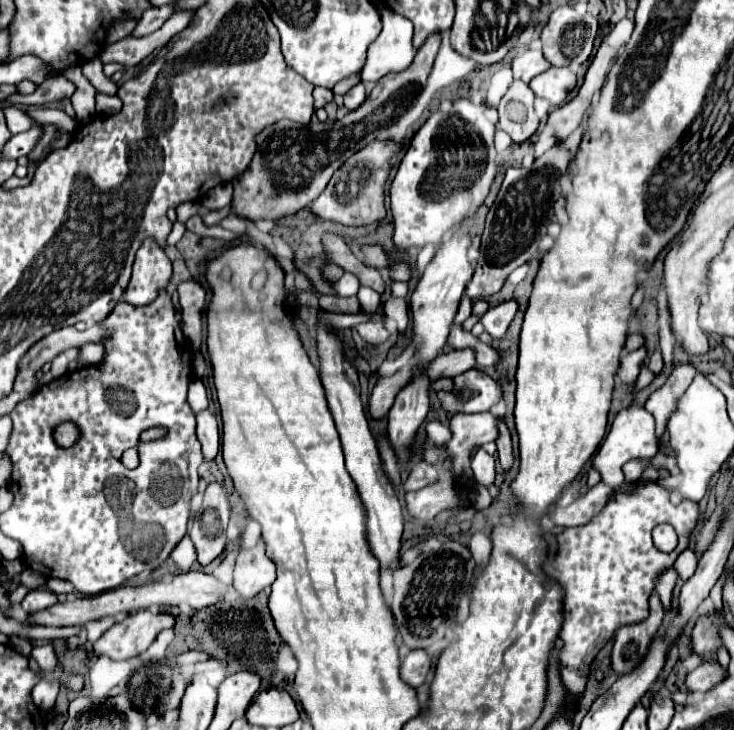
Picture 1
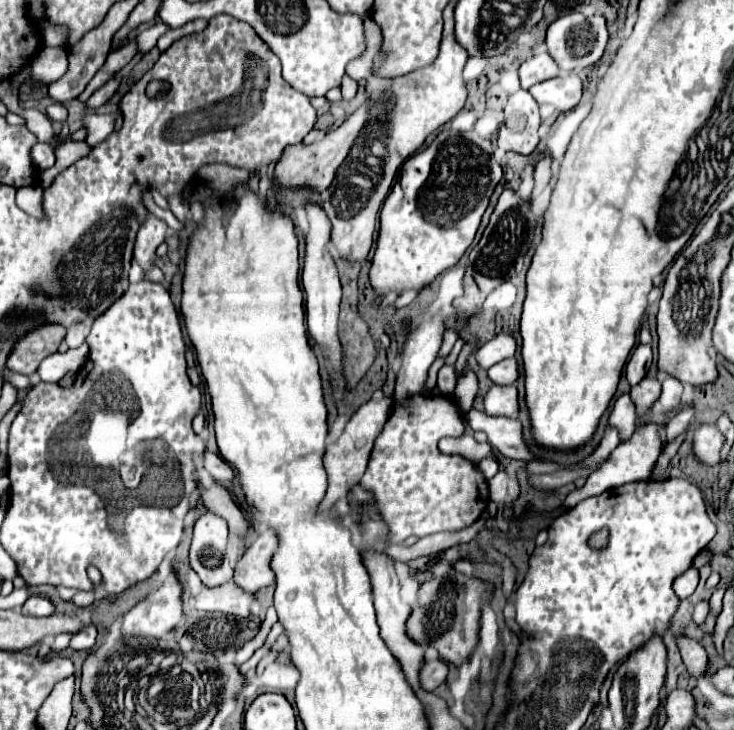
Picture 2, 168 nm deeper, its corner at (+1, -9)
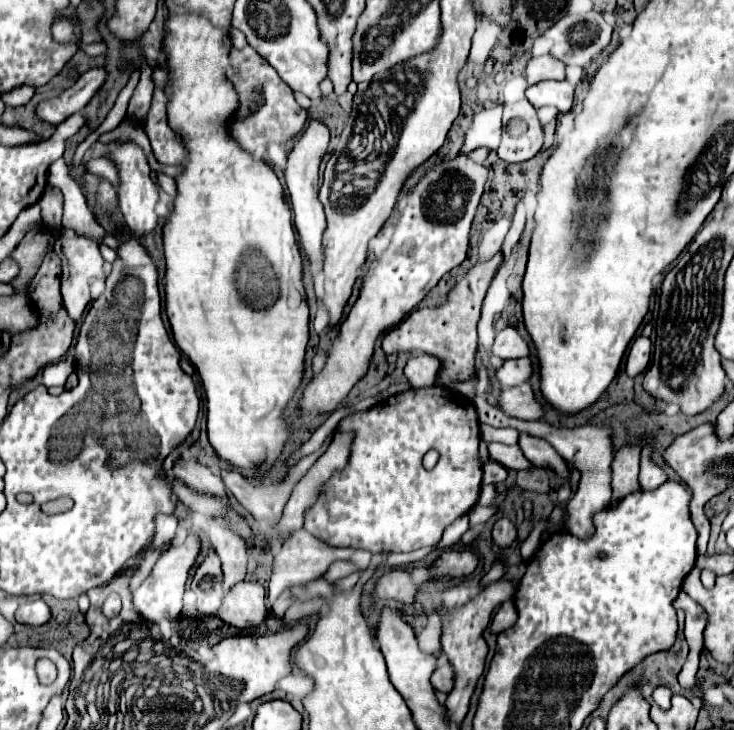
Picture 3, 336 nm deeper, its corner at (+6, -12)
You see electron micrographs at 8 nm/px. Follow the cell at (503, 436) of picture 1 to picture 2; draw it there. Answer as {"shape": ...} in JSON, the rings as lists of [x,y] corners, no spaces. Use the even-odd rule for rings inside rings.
{"shape":[[[496,473],[488,481],[490,489],[490,499],[492,501],[502,501],[504,507],[512,507],[512,503],[518,499],[520,489],[518,489],[518,479],[508,475],[508,473]]]}

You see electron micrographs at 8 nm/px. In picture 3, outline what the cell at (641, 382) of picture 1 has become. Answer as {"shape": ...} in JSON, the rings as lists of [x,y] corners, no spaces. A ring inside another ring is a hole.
{"shape":[[[507,418],[505,424],[535,436],[543,436],[571,468],[581,472],[579,488],[573,494],[573,498],[565,504],[565,514],[567,514],[567,530],[573,532],[573,536],[589,536],[589,532],[593,530],[593,524],[589,524],[589,516],[593,516],[597,508],[605,508],[605,504],[611,502],[611,464],[615,456],[613,428],[603,424],[587,424],[575,430],[565,430],[565,428],[551,428],[543,422],[521,422],[513,418]]]}

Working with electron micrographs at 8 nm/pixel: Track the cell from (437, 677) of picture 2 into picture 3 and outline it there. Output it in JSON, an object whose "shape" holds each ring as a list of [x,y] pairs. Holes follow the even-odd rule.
{"shape":[[[443,658],[437,664],[437,668],[435,668],[433,676],[431,676],[431,686],[437,692],[445,692],[445,694],[451,692],[451,688],[453,688],[453,670],[451,670],[451,664],[447,662],[447,658]]]}

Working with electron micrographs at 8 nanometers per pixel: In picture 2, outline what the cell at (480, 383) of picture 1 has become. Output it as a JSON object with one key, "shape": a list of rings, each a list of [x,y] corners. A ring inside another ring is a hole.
{"shape":[[[494,385],[484,395],[484,413],[488,415],[504,415],[504,417],[516,417],[518,415],[518,389],[516,385]]]}

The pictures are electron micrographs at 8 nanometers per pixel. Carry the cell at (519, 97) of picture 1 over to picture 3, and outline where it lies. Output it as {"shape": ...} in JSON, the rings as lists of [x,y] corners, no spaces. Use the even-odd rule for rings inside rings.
{"shape":[[[527,100],[507,104],[503,118],[505,124],[499,144],[499,158],[505,162],[531,160],[543,146],[543,130],[535,108]]]}

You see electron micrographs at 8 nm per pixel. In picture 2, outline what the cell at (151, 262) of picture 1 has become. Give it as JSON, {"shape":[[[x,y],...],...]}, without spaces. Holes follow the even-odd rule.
{"shape":[[[148,213],[142,229],[138,229],[138,237],[134,243],[134,261],[142,269],[150,269],[150,265],[154,263],[156,247],[164,241],[166,231],[168,231],[168,225],[162,219]]]}

